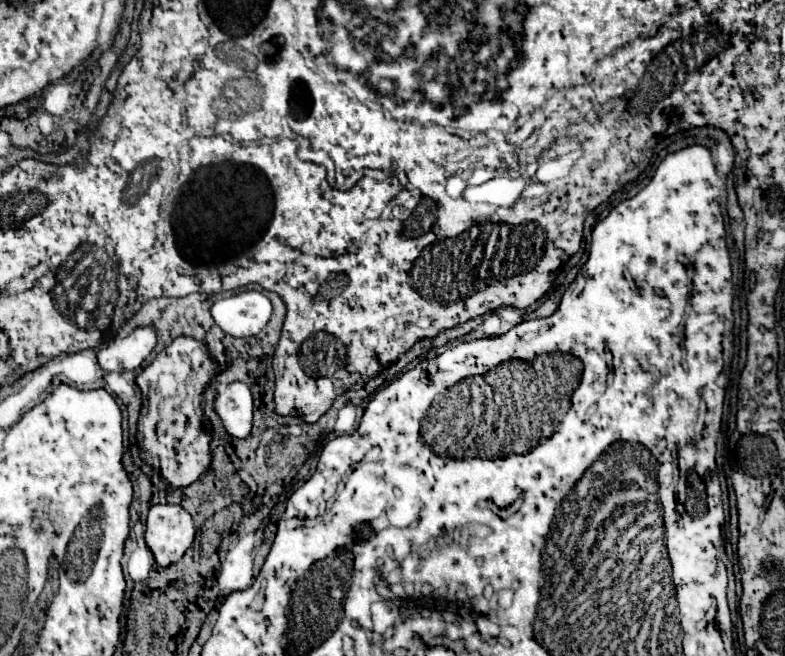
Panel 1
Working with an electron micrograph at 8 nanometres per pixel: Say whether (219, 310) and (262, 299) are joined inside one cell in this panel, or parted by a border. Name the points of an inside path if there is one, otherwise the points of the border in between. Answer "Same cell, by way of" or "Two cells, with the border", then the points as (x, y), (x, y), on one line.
Same cell, by way of (237, 305)

